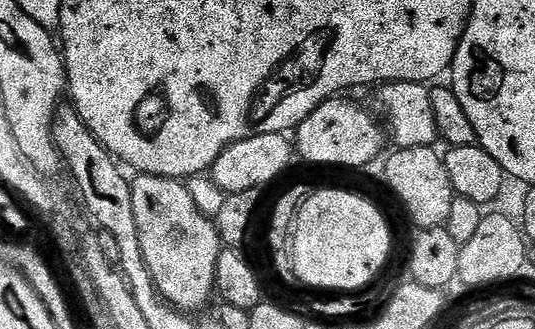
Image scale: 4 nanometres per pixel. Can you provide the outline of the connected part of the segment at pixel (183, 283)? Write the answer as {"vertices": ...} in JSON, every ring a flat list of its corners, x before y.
{"vertices":[[143,174,136,178,131,183,135,229,139,233,139,249,145,258,149,277,166,303,178,311,194,313,215,295,215,265,223,250,223,242,213,224,216,222,195,205,182,180]]}

